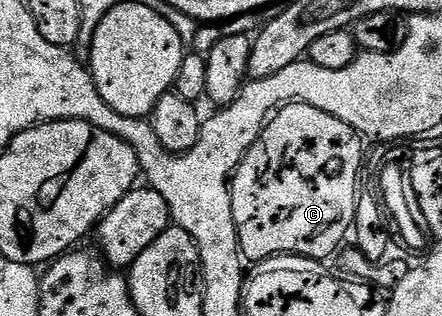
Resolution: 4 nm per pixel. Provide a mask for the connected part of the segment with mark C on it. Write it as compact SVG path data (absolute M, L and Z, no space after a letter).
M289 103L281 107L265 123L265 127L256 139L254 145L247 152L247 156L240 162L239 168L233 173L231 182L231 211L234 212L235 230L239 236L241 255L252 264L262 262L268 258L286 256L310 256L312 254L324 254L328 257L328 250L336 249L336 242L347 239L347 232L354 222L356 214L359 213L360 177L363 171L362 152L363 139L352 126L346 124L337 117L330 116L325 110L314 108L304 103Z

